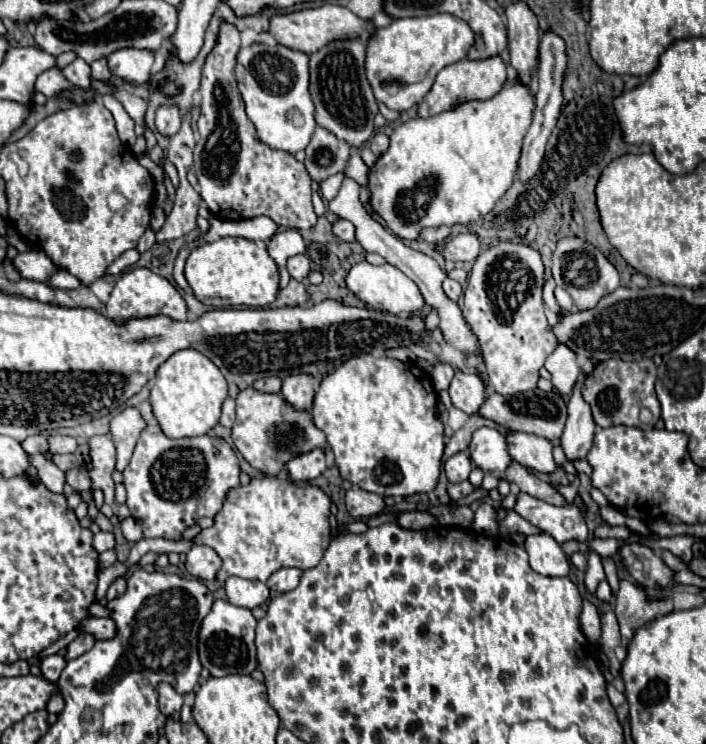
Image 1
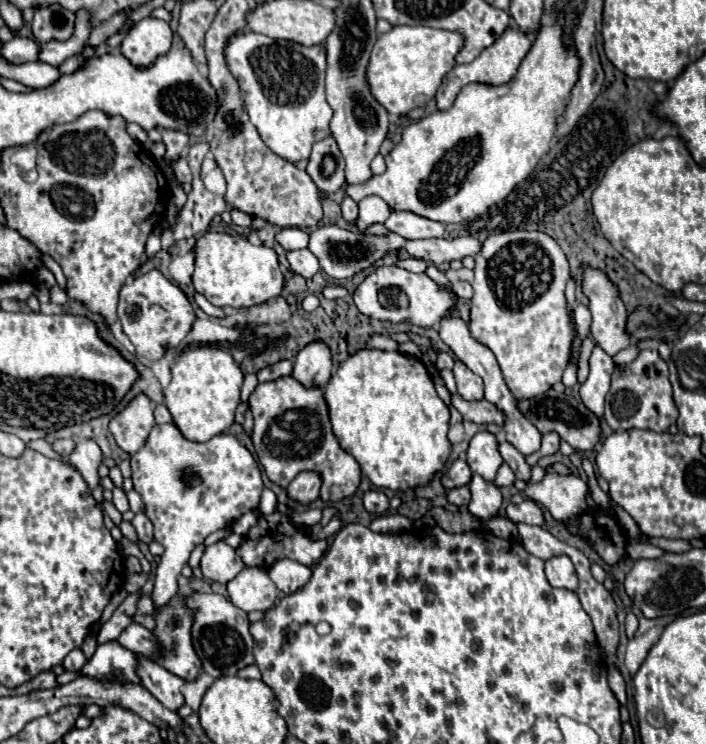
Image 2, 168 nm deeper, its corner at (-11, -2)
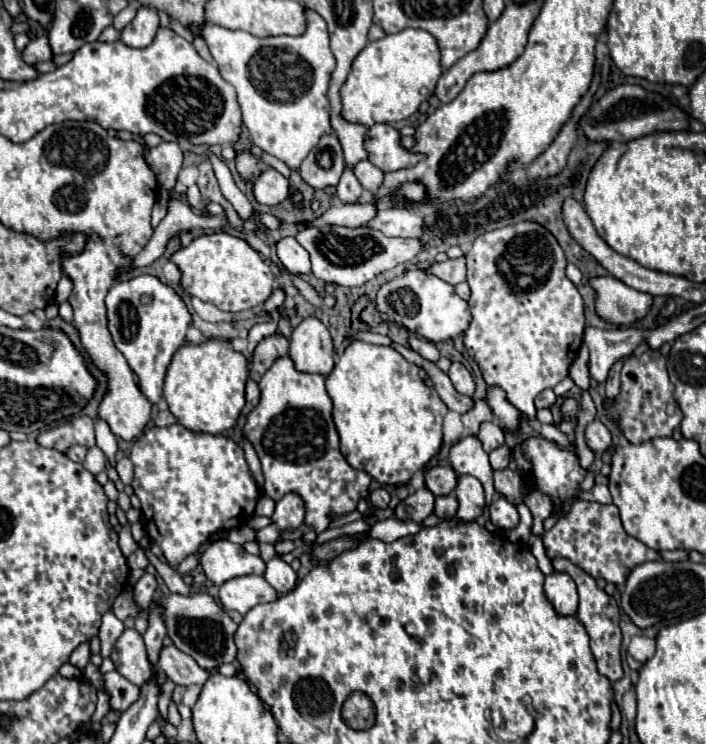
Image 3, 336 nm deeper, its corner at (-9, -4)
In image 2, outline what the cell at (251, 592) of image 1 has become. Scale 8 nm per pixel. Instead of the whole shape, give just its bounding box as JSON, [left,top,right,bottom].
[228,567,278,613]

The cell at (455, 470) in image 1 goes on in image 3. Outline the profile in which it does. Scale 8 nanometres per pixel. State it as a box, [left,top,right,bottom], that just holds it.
[424,465,458,495]

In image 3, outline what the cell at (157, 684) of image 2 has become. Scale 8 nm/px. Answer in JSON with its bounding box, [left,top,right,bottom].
[110,627,166,687]

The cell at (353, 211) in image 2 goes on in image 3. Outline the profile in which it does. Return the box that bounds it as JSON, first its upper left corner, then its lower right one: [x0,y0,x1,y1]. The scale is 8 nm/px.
[338,169,370,203]

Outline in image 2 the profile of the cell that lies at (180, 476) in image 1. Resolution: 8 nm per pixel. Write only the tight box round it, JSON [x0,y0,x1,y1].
[132,423,264,607]

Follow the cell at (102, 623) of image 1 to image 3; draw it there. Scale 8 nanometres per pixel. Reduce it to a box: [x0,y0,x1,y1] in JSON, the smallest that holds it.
[158,645,208,685]

